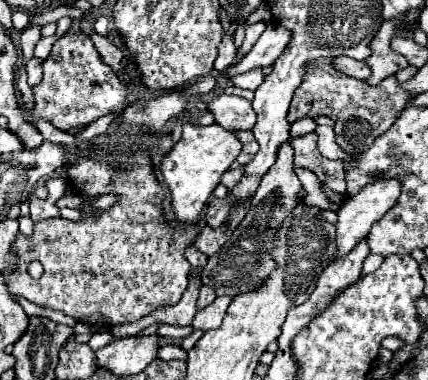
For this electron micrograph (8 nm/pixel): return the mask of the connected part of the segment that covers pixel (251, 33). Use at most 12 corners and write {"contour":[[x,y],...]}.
{"contour":[[266,22],[246,26],[246,38],[236,54],[236,60],[244,56],[260,34],[266,30]]}

